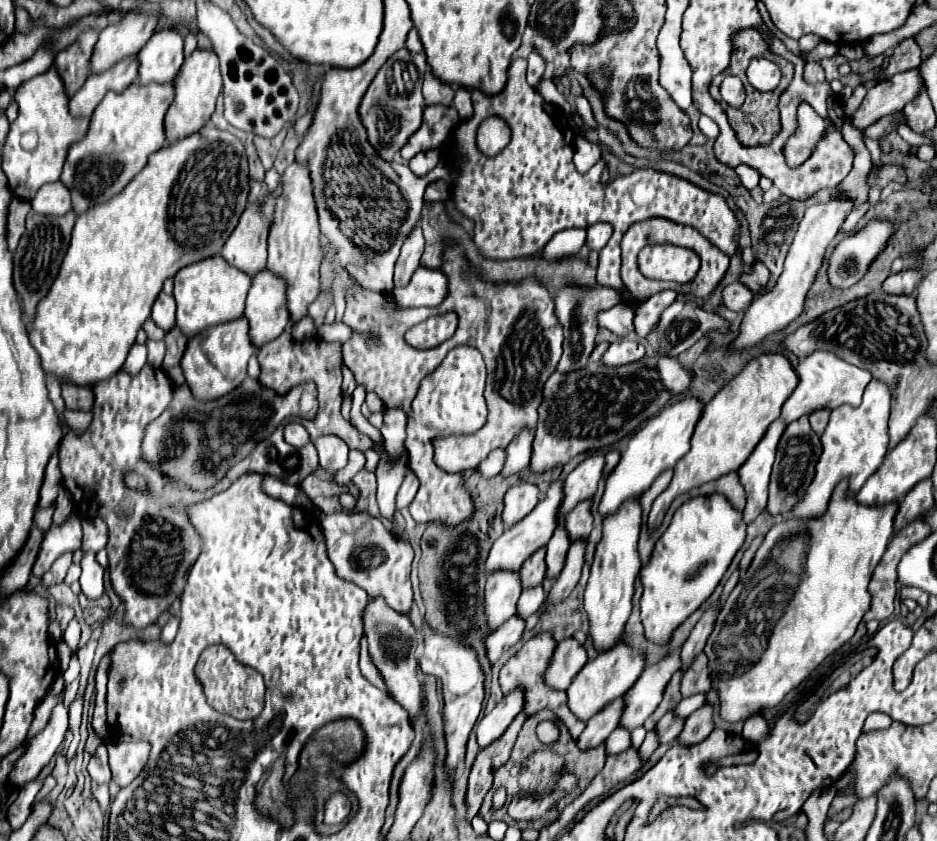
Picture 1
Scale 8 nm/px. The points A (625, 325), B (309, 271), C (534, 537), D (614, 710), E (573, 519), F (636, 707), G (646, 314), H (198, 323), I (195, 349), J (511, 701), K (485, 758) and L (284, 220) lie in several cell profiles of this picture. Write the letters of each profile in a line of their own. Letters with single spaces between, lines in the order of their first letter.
A
B L
C
D
E
F
G
H
I
J
K

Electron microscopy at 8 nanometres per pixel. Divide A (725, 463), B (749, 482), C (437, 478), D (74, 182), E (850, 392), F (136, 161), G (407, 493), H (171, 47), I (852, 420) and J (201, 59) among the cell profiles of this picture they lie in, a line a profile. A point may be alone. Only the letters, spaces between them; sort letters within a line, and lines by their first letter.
A
B
C
D F
E
G
H
I
J

